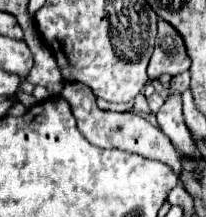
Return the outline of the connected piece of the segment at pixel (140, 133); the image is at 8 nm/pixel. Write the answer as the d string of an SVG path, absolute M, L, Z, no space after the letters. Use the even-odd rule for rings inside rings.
M66 82L64 90L60 92L62 98L66 98L72 106L72 112L78 120L78 130L86 136L88 142L92 142L94 146L100 146L100 148L118 148L118 150L128 150L128 152L136 152L140 156L146 156L146 158L154 158L154 160L160 160L168 166L174 168L176 174L180 174L182 170L182 164L178 160L178 152L176 148L172 146L172 142L168 140L168 136L164 136L160 132L160 128L152 126L148 120L144 120L142 116L138 114L130 114L130 112L106 112L106 110L100 110L98 104L96 104L96 96L92 94L92 90L82 84L82 82Z

